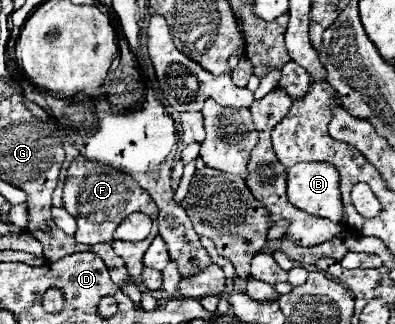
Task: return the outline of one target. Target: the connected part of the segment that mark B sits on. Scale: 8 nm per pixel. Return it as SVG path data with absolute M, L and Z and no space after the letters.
M303 162L287 170L287 196L293 206L309 214L339 222L343 218L343 202L339 192L339 172L327 162Z

